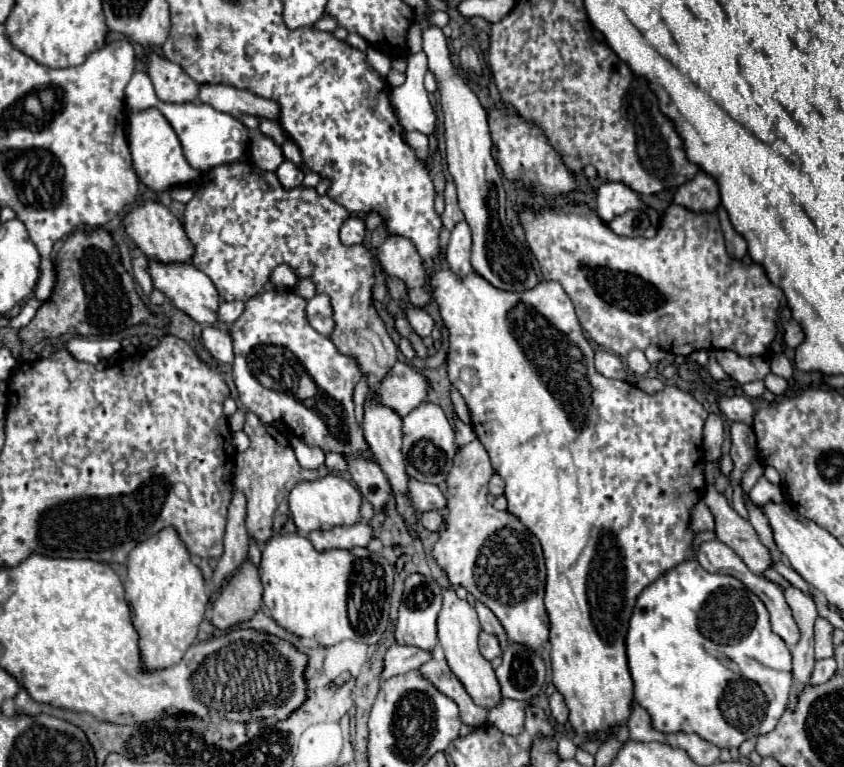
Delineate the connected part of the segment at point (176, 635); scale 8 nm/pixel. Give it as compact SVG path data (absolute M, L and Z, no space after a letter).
M162 529L130 551L124 589L132 609L132 623L138 631L142 669L160 671L180 663L188 647L196 641L208 593L200 569L190 561L190 553L174 529Z

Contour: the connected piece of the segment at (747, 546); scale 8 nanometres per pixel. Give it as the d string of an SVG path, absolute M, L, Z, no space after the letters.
M708 487L704 493L704 503L714 515L714 533L716 537L726 543L744 563L746 567L760 575L764 569L770 567L770 551L758 541L758 535L750 521L742 519L726 501L716 487Z

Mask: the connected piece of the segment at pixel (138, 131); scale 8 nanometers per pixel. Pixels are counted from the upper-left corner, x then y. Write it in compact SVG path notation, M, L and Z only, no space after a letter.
M146 109L140 113L130 115L130 129L128 129L128 143L132 153L132 165L138 179L152 191L166 191L170 187L188 185L200 177L200 171L188 165L182 155L180 141L166 121L166 117L158 109Z

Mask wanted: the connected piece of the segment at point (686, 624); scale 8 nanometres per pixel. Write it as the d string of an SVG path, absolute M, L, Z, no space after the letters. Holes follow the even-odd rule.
M696 559L668 569L638 595L628 623L626 655L634 679L634 699L648 711L652 727L662 733L696 733L720 749L740 747L746 739L770 733L792 691L790 651L772 633L764 603L736 577L708 573ZM700 635L708 641L712 655L700 655Z

